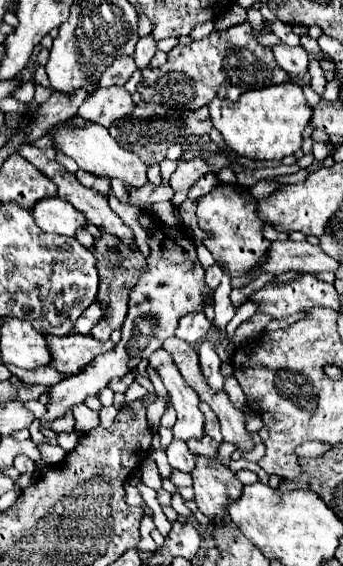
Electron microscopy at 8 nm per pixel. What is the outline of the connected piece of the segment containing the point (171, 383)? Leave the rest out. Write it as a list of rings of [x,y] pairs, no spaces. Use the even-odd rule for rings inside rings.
[[[158,349],[150,355],[150,365],[158,369],[164,387],[172,399],[172,405],[178,413],[176,425],[172,427],[174,439],[188,441],[188,439],[202,439],[204,437],[204,415],[198,409],[198,395],[190,389],[180,375],[178,367],[174,365],[170,353],[166,349]]]

